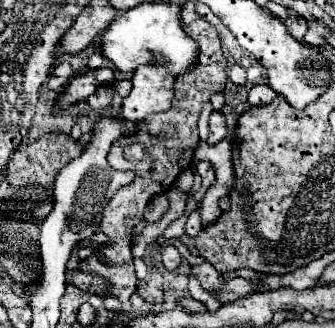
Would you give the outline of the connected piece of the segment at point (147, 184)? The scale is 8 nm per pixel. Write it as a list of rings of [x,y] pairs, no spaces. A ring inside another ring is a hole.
[[[204,19],[192,25],[184,25],[184,29],[188,35],[196,37],[200,43],[198,65],[176,79],[174,101],[170,111],[156,113],[154,117],[146,117],[146,121],[138,125],[138,133],[134,137],[122,137],[114,143],[114,145],[122,145],[122,149],[136,149],[136,163],[132,163],[130,159],[130,169],[134,165],[136,177],[128,187],[118,189],[104,209],[100,231],[110,239],[110,243],[102,245],[100,249],[100,255],[104,259],[100,259],[98,255],[92,255],[88,259],[82,259],[78,265],[78,271],[108,279],[108,289],[104,293],[116,297],[120,305],[130,305],[130,297],[136,293],[136,275],[134,275],[134,263],[132,263],[132,229],[134,225],[142,221],[148,201],[154,195],[168,191],[174,179],[190,165],[194,149],[198,147],[198,141],[200,141],[198,139],[200,111],[214,93],[226,89],[226,81],[228,81],[228,75],[226,75],[228,63],[222,53],[222,43],[216,29]]]

